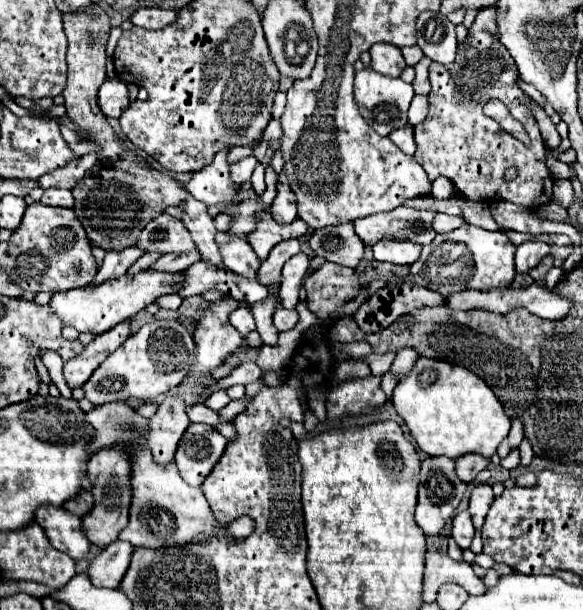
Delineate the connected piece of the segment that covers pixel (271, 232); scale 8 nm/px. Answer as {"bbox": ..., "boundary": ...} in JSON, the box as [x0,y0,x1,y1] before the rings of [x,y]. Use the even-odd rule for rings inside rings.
{"bbox":[247,212,307,260],"boundary":[[[263,212],[263,216],[257,216],[257,228],[247,234],[247,242],[259,256],[259,260],[265,260],[275,244],[289,238],[301,238],[307,232],[307,224],[297,218],[291,226],[279,226],[273,222],[271,212]]]}

